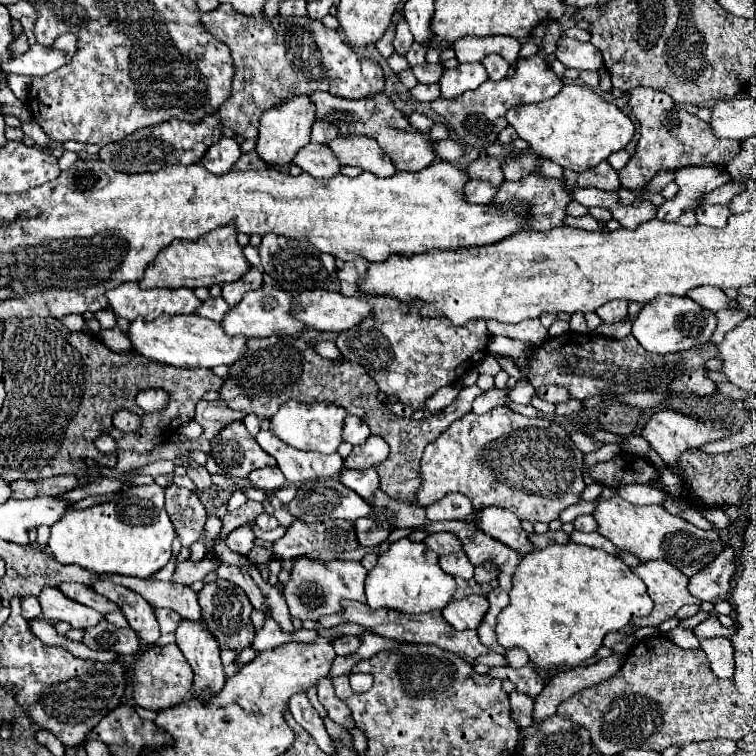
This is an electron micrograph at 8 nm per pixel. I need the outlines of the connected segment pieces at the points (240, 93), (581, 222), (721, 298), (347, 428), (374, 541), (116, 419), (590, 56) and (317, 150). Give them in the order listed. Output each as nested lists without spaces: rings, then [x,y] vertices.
[[[220,5],[216,11],[202,13],[202,27],[218,41],[228,45],[232,61],[236,65],[234,81],[232,81],[232,93],[222,103],[222,109],[218,109],[220,123],[224,127],[234,129],[242,139],[252,139],[258,135],[258,117],[264,109],[272,105],[280,105],[284,99],[290,99],[294,93],[316,93],[326,91],[336,97],[368,97],[376,95],[384,89],[384,73],[376,61],[366,59],[362,53],[358,53],[350,43],[342,39],[338,31],[326,29],[320,21],[308,21],[306,17],[292,17],[284,19],[276,15],[274,19],[266,19],[264,13],[260,17],[240,15],[230,5]]]
[[[590,214],[583,217],[567,216],[564,220],[564,226],[571,226],[575,228],[581,228],[587,231],[600,230],[599,221],[597,221]]]
[[[696,287],[688,293],[688,297],[714,313],[720,309],[734,309],[734,311],[738,309],[738,301],[726,297],[722,289],[714,289],[714,287]]]
[[[348,415],[344,421],[344,441],[352,443],[352,445],[362,445],[368,437],[370,437],[370,429],[368,425],[354,415]]]
[[[360,517],[356,521],[356,535],[358,535],[358,541],[362,547],[374,547],[374,545],[380,545],[382,541],[388,539],[390,535],[390,525],[386,525],[386,521],[380,521],[376,523],[374,517]]]
[[[126,409],[114,413],[112,423],[114,423],[114,427],[116,427],[118,431],[122,431],[122,433],[136,433],[136,431],[142,427],[142,419],[140,419],[136,413],[126,411]]]
[[[560,37],[554,51],[556,59],[572,69],[598,71],[602,67],[602,53],[592,43],[580,43],[570,37]]]
[[[308,143],[294,157],[292,165],[298,165],[302,171],[310,173],[312,177],[332,177],[334,173],[340,173],[340,163],[336,155],[330,149],[326,149],[326,145]]]

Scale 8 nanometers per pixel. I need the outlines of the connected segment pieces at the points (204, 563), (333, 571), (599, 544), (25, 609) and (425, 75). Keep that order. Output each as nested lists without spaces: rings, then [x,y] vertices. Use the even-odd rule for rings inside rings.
[[[202,559],[202,561],[182,561],[172,577],[174,583],[192,585],[194,581],[202,581],[208,573],[216,571],[218,565],[222,565],[220,559]]]
[[[298,559],[292,569],[292,577],[284,587],[284,597],[288,603],[290,615],[298,617],[302,621],[306,621],[306,619],[318,621],[324,615],[340,613],[342,599],[366,603],[366,595],[364,595],[366,575],[368,575],[368,571],[360,565],[360,561],[334,559],[334,561],[328,561],[328,565],[326,565],[326,563],[316,563],[310,559]]]
[[[574,530],[570,534],[570,538],[575,543],[599,548],[612,555],[619,555],[625,552],[624,550],[616,547],[611,541],[600,535],[598,532],[584,533]]]
[[[24,597],[22,599],[22,617],[26,621],[32,621],[32,619],[36,619],[40,615],[42,615],[42,609],[38,605],[38,599],[36,597]]]
[[[424,63],[424,65],[418,65],[418,67],[412,67],[412,73],[416,75],[416,79],[420,83],[436,83],[440,79],[440,75],[442,75],[442,67]]]

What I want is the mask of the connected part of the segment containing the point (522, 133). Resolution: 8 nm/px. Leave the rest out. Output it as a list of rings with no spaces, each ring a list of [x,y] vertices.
[[[564,85],[552,99],[512,107],[506,113],[506,121],[534,153],[576,173],[582,173],[624,149],[634,135],[634,123],[614,103],[604,101],[586,85]]]

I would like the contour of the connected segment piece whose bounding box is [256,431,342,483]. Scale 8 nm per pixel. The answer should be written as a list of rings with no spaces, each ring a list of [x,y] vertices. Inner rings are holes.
[[[260,431],[256,435],[258,445],[270,453],[276,461],[280,471],[290,483],[318,479],[318,477],[332,477],[338,475],[342,469],[342,457],[338,453],[314,453],[314,451],[298,451],[274,437],[270,431]]]

